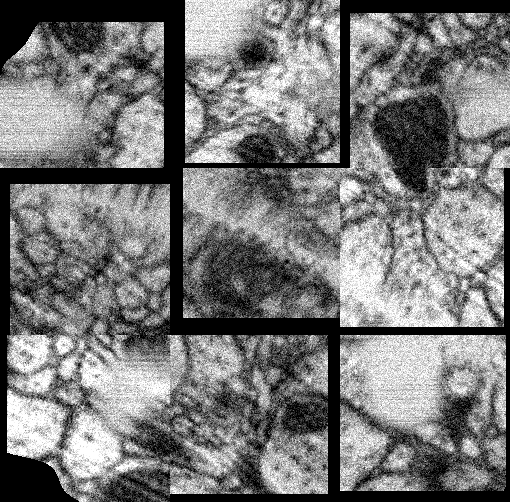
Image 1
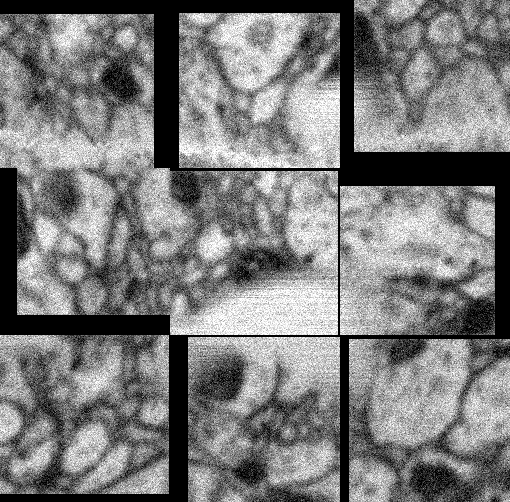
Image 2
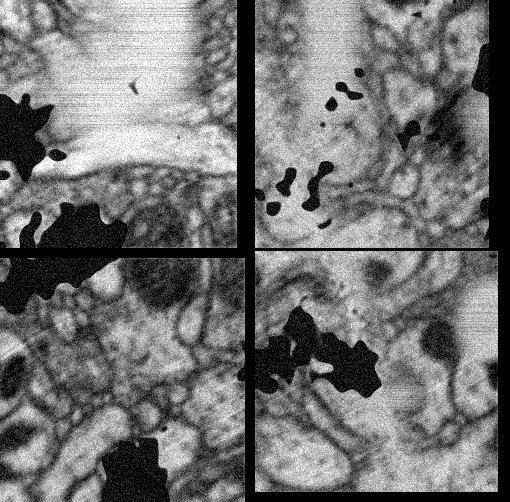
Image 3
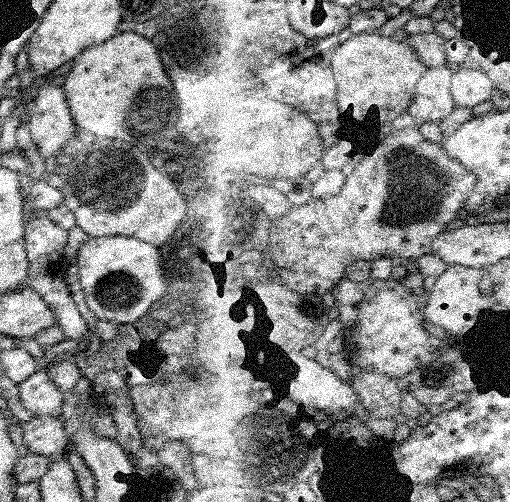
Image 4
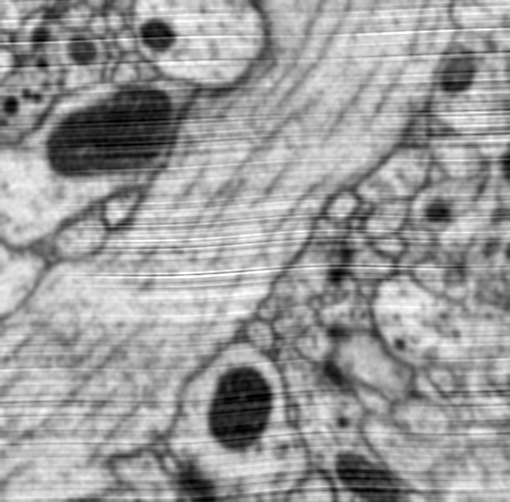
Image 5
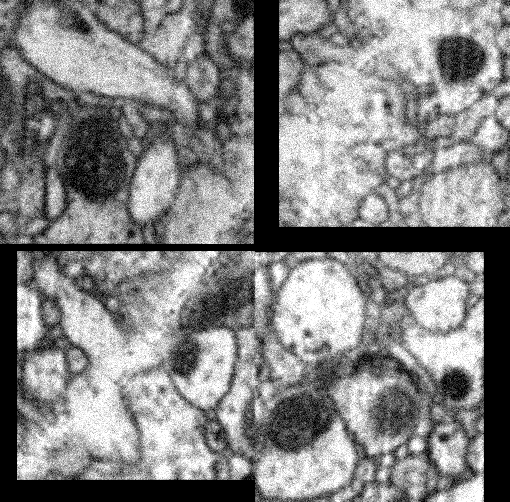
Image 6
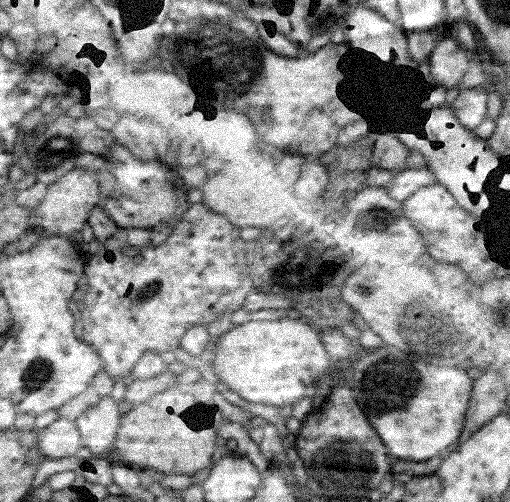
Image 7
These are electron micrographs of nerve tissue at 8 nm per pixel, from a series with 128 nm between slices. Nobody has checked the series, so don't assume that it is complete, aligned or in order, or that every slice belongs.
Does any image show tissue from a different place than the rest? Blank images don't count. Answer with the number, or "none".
5

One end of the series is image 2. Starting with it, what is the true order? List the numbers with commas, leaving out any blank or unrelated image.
2, 1, 4, 7, 6, 3

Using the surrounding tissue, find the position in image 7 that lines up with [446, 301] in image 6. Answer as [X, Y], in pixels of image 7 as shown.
[226, 486]

